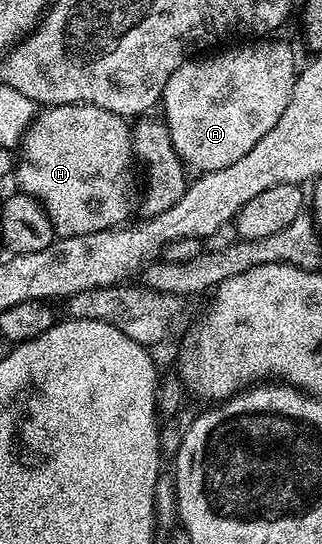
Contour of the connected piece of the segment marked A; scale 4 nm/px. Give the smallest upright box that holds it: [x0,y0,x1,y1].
[162,40,298,173]

